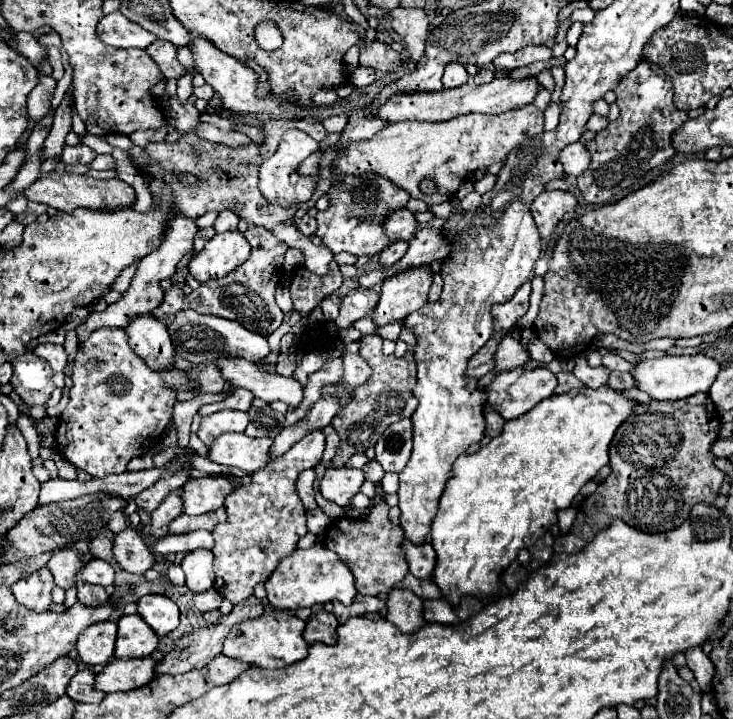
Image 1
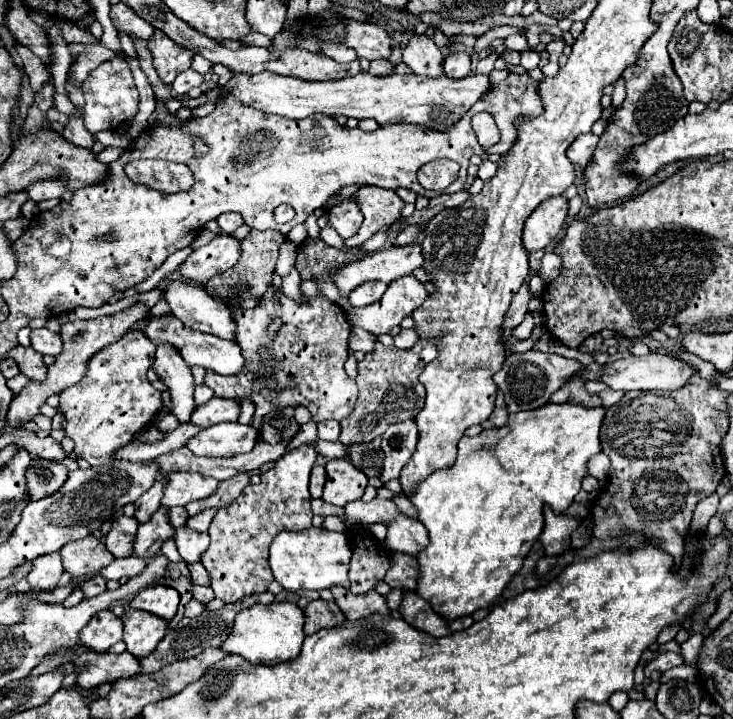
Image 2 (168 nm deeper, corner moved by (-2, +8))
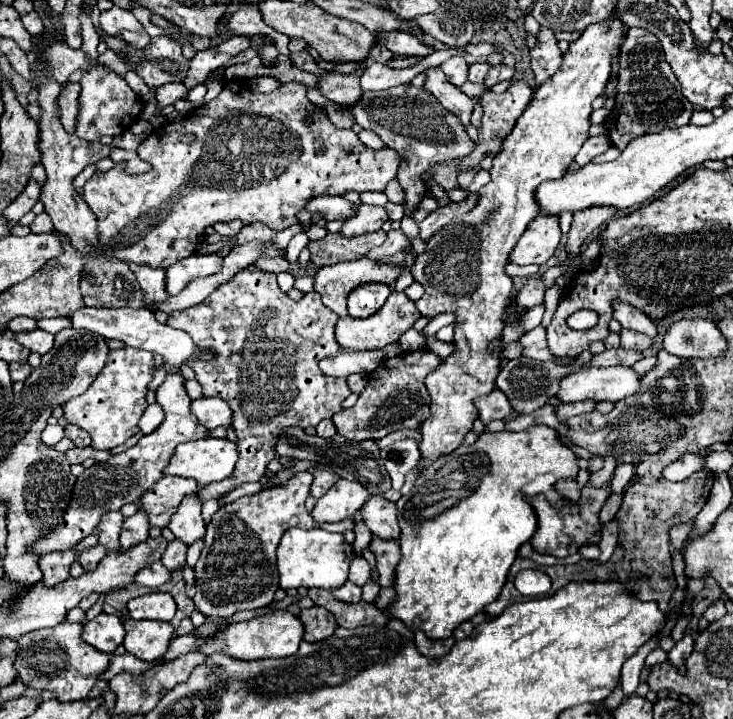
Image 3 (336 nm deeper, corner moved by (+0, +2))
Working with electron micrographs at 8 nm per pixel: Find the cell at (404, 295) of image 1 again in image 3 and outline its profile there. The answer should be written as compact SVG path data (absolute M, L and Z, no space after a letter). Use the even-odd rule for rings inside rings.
M393 291L389 295L389 299L385 301L385 305L371 317L367 319L351 319L351 317L339 317L337 327L335 327L335 335L337 341L343 349L349 351L365 351L365 349L381 349L389 343L399 341L401 333L405 333L407 329L413 327L413 323L419 319L419 311L415 307L415 303L403 293L403 291Z

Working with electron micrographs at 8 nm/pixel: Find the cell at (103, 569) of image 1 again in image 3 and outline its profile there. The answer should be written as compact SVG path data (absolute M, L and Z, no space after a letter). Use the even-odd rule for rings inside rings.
M157 561L157 563L153 563L153 565L143 567L143 571L139 571L133 581L137 581L137 585L155 589L155 587L163 585L169 577L171 577L171 573L161 565L161 561Z

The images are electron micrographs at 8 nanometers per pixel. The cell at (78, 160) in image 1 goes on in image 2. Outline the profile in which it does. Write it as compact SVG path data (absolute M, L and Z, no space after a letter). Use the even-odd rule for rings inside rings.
M77 109L77 111L79 111L77 117L69 117L69 123L63 129L63 137L67 141L71 141L73 145L91 147L93 141L95 141L95 137L83 127L83 109Z

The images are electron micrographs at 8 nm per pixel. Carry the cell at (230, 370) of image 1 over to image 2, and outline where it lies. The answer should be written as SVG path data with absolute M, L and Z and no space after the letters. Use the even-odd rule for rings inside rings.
M147 315L145 317L149 321L149 325L143 329L143 333L155 341L155 343L165 343L165 345L171 345L173 349L179 351L179 355L183 357L183 361L187 365L201 365L205 369L213 369L215 373L221 373L221 375L233 375L233 373L239 373L241 367L245 365L243 357L241 357L241 349L237 347L235 341L229 341L229 339L221 339L221 337L215 337L215 335L207 335L207 333L201 333L201 331L193 331L193 329L187 329L179 319L175 317L153 317L153 315Z

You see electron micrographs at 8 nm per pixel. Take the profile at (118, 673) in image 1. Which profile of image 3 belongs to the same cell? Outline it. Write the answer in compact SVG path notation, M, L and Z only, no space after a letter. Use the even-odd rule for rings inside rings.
M59 623L51 629L31 631L17 639L19 653L15 667L19 679L37 689L49 689L59 701L77 701L85 699L93 685L99 681L99 675L109 667L109 655L95 651L91 645L81 639L81 623Z

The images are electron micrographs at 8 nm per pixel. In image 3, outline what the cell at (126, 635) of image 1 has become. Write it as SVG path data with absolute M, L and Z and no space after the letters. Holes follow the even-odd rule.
M127 619L123 625L125 625L123 645L131 655L139 657L141 661L155 661L167 651L173 635L171 623Z

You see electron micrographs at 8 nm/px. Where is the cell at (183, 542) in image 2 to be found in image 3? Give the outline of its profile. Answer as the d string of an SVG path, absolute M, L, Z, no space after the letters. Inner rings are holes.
M189 495L179 505L179 511L171 517L171 523L167 525L175 539L193 545L195 541L205 537L205 521L201 517L201 501L197 495Z

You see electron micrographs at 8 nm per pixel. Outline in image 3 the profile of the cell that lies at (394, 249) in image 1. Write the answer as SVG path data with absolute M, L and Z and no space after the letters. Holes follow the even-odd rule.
M471 193L463 203L449 203L445 207L435 209L433 213L429 213L421 223L419 223L419 237L423 241L427 241L435 231L439 231L445 223L449 223L453 217L463 215L467 211L471 211L477 203L477 193Z

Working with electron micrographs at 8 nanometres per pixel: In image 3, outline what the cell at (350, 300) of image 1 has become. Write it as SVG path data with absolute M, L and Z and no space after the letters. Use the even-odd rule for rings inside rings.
M383 283L359 285L357 289L351 291L351 295L347 299L347 311L355 319L369 317L369 315L373 315L375 311L379 311L383 307L389 293L391 293L391 287L383 285Z

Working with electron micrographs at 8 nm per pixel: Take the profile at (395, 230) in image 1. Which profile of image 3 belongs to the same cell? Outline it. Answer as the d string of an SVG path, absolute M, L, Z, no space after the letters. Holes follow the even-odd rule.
M321 195L307 203L307 211L319 213L327 219L349 219L355 215L357 207L339 195Z

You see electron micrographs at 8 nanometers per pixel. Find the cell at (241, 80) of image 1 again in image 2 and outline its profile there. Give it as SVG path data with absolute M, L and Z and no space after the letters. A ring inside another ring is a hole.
M233 73L225 89L249 107L255 107L265 113L277 113L289 119L305 119L307 115L323 113L331 117L345 115L355 119L375 119L379 125L413 123L427 129L445 131L451 129L489 87L491 83L487 75L473 75L465 79L427 79L417 75L373 77L369 73L359 73L355 77L345 77L341 81L311 83L297 77L275 77L275 73Z

